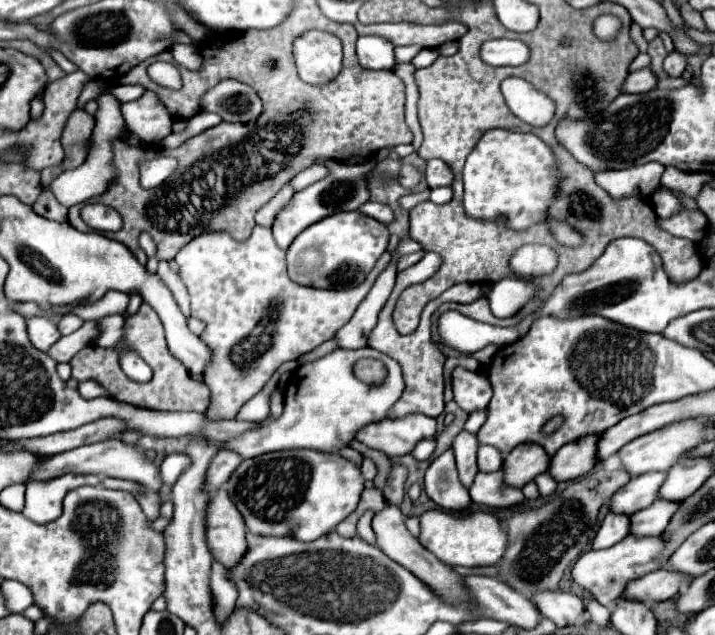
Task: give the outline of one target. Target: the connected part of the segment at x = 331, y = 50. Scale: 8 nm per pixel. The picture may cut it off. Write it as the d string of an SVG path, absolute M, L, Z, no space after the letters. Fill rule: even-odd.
M309 30L295 38L293 58L295 58L297 72L305 82L325 84L327 80L335 78L335 74L339 74L342 68L343 52L340 52L340 47L329 47L329 36L321 36L321 32L317 32L317 30Z

